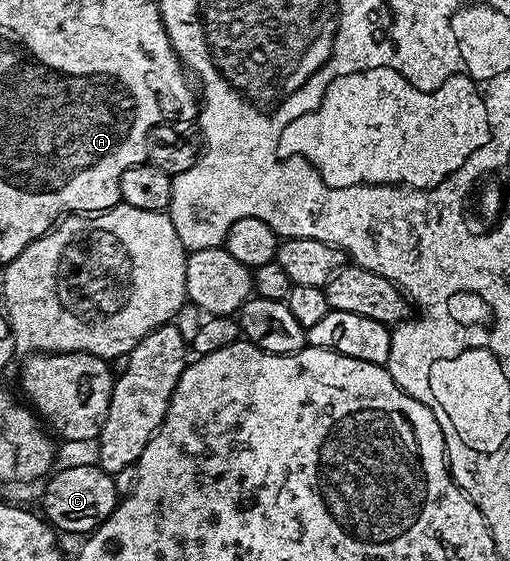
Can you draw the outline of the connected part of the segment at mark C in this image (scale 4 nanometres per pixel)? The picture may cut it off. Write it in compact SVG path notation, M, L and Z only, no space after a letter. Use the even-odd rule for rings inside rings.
M94 463L70 465L67 469L60 469L45 482L47 485L42 493L41 512L55 530L63 534L66 532L89 535L105 523L108 515L112 515L112 511L119 503L120 494L114 485L114 478Z

